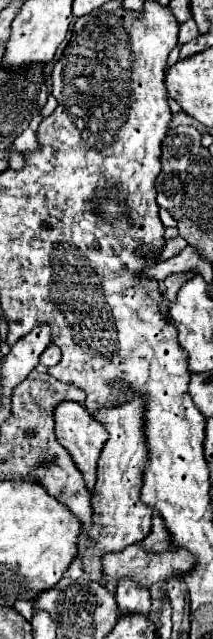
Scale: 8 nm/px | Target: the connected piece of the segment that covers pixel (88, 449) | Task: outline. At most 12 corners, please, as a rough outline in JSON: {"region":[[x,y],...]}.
{"region":[[73,401],[55,409],[55,433],[87,489],[107,429]]}

